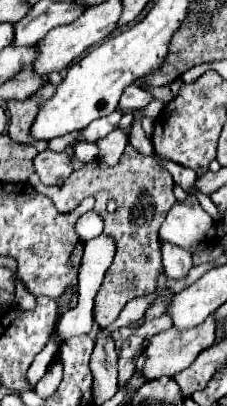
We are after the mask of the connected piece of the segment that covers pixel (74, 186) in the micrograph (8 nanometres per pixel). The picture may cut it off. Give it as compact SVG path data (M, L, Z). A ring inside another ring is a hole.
M126 144L126 150L120 162L110 168L102 162L90 162L82 168L74 170L62 186L46 186L40 182L36 174L28 180L40 194L48 196L58 212L70 212L82 202L84 198L92 196L96 200L94 212L104 220L104 234L116 240L116 254L106 270L102 288L94 298L94 320L108 328L118 320L118 314L126 306L128 300L140 296L144 292L152 292L156 288L156 276L162 268L162 252L158 240L158 228L166 218L166 212L174 206L174 180L172 176L160 168L154 156L142 156L132 144ZM114 198L118 204L116 214L106 212L106 202Z

